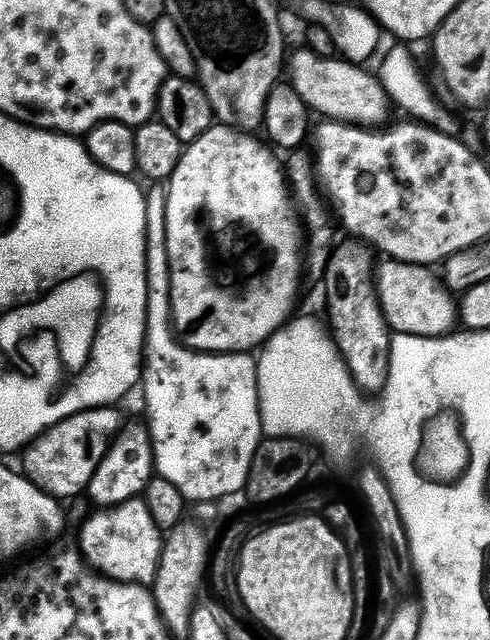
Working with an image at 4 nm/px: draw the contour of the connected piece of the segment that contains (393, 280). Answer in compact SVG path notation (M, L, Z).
M385 260L376 267L377 295L381 297L381 307L385 313L385 321L389 324L390 331L399 334L410 334L420 338L443 338L454 333L459 322L459 306L454 295L449 293L444 281L437 278L428 266L416 266L406 262Z

